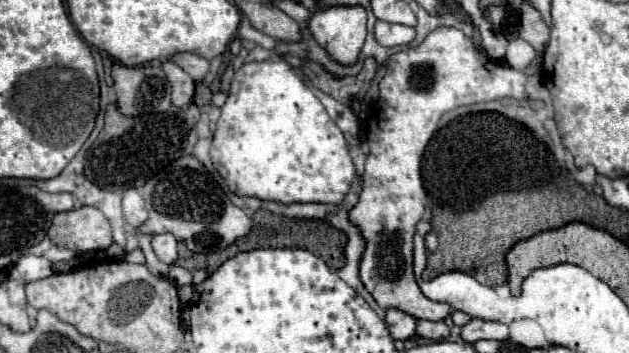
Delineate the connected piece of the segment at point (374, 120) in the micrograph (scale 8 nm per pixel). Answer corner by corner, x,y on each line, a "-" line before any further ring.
436,28
426,36
426,40
414,48
396,52
386,62
386,76
380,80
380,98
372,108
372,116
368,120
370,132
368,132
368,144
370,154
366,160
366,172
364,172
364,186
360,192
358,204
350,210
348,218
350,222
360,230
362,238
366,240
366,248
360,258
360,280
366,286
366,290
374,296
376,304
384,310
398,308
412,318
424,318
424,320
444,320
450,314
450,306
442,302
428,300
422,290
416,284
414,272
408,268
412,266
412,240
416,232
416,224
424,214
424,202
428,198
424,184
422,184
422,156
424,150
432,138
432,134
438,128
438,122
442,114
446,114
452,108
476,104
476,102
488,102
498,98
526,98
526,74
518,72
510,66
492,62
484,52
476,50
472,40
464,36
464,32
456,28

